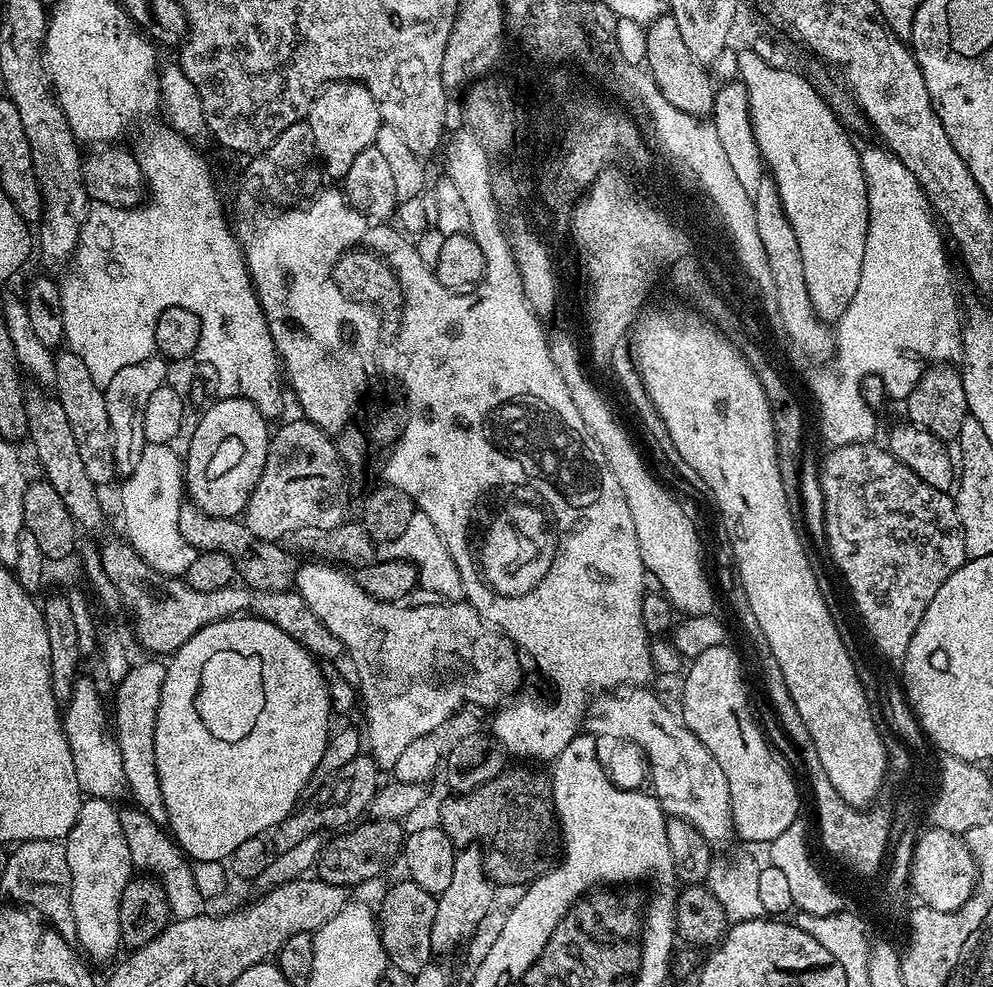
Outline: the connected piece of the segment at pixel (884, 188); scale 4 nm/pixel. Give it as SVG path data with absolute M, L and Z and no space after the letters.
M883 146L865 147L861 151L860 161L868 191L866 254L862 254L862 278L858 278L858 290L854 290L850 306L846 306L846 310L834 324L834 358L842 358L848 362L848 376L854 378L854 392L860 392L860 383L866 376L877 376L891 399L893 396L904 402L920 381L920 373L926 367L925 362L952 362L952 359L960 356L962 308L960 312L956 305L955 286L948 284L952 280L952 268L944 253L945 237L914 174L910 174L910 170L902 166L894 153Z

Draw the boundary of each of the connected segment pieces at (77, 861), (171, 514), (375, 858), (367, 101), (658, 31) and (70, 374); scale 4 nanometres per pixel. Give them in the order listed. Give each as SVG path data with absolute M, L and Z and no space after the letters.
M85 799L63 845L70 866L68 901L76 923L75 943L94 959L108 960L122 948L118 906L122 902L122 890L126 890L134 875L130 846L126 846L126 834L122 834L117 805L111 799Z
M145 443L142 458L138 461L134 474L130 474L120 488L120 512L124 515L124 532L127 543L139 556L144 557L154 571L169 578L180 578L186 570L190 570L190 562L194 562L197 550L186 542L183 530L178 526L180 507L186 503L186 464L175 452L172 444Z
M368 818L333 835L336 837L323 845L316 860L315 875L345 890L351 889L351 884L364 884L367 880L374 879L395 856L397 859L401 855L406 832L400 828L403 827L394 820Z
M337 80L333 83L323 85L317 91L316 97L312 99L312 105L308 111L306 122L310 126L310 134L314 134L314 146L317 157L322 161L322 168L336 179L336 182L343 181L344 175L354 166L358 154L362 150L373 147L376 142L376 135L381 126L380 104L374 102L370 90L366 86L356 83L355 80Z
M671 14L660 16L647 25L646 71L652 76L667 102L671 102L678 110L699 118L707 117L711 113L718 89L717 85L709 69L699 64L690 54L682 33L678 31L678 22Z
M60 350L55 353L54 385L62 410L66 410L66 419L70 422L70 430L74 430L74 439L78 445L78 454L86 465L86 474L98 486L108 484L117 479L118 473L114 462L114 438L110 430L110 414L106 414L106 398L104 389L94 382L90 370L82 363L82 358L70 350Z

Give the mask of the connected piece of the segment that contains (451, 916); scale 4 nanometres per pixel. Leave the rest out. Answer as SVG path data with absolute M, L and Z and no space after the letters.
M476 846L461 847L454 858L454 874L446 890L436 897L434 926L430 930L433 953L452 952L475 934L476 927L487 918L492 908L492 891L494 885L484 870L483 851Z

